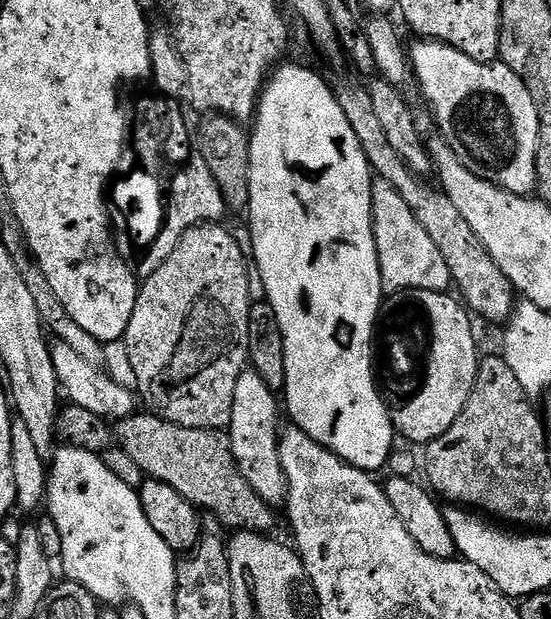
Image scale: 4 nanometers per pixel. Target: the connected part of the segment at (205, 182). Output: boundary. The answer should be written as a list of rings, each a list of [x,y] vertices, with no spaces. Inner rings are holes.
[[[193,157],[175,172],[170,179],[170,194],[166,199],[166,214],[162,226],[155,232],[156,244],[148,251],[148,256],[141,258],[138,263],[138,275],[141,280],[149,279],[158,269],[162,269],[162,261],[174,253],[176,243],[191,227],[201,225],[216,225],[221,222],[224,214],[229,214],[228,202],[224,200],[218,181],[212,176],[210,165],[199,157]]]

